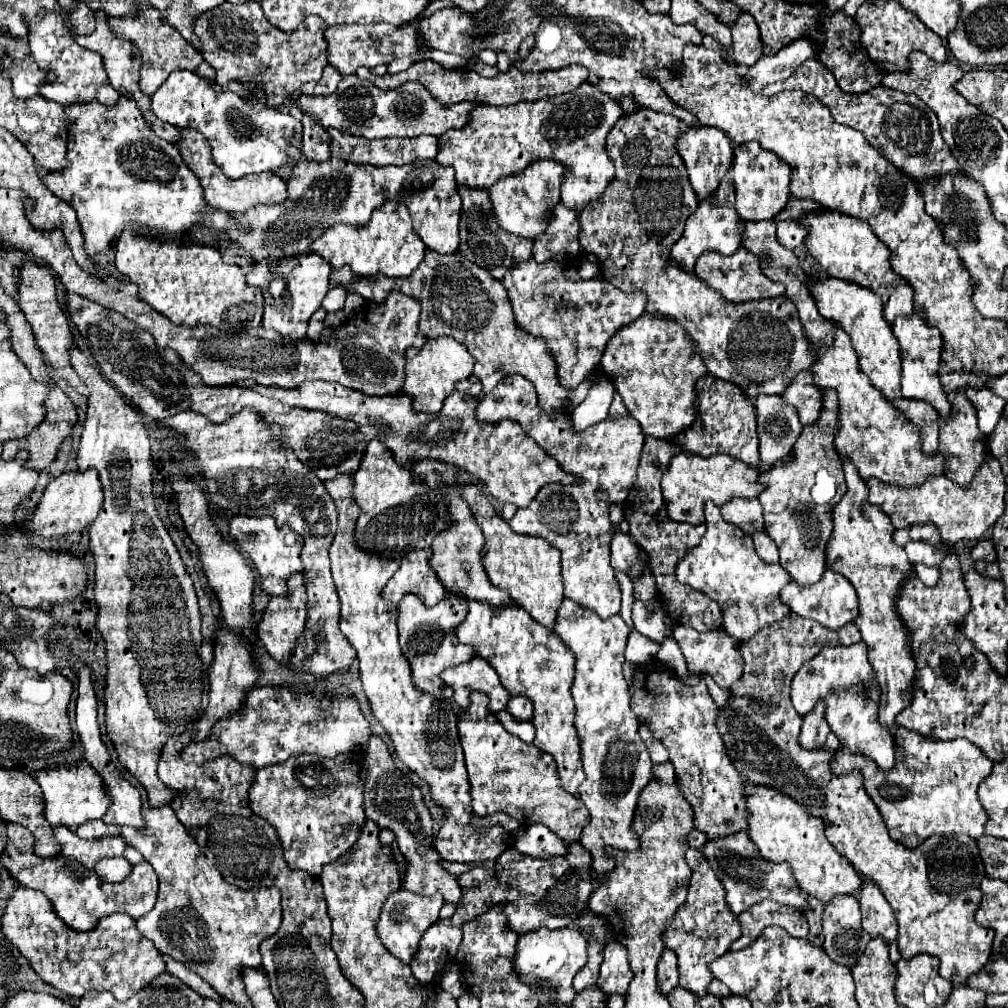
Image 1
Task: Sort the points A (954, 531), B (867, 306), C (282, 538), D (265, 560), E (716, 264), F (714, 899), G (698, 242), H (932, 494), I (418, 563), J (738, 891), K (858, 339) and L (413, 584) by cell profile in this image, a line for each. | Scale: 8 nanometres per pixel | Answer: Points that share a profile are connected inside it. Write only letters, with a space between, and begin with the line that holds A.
A H
B K
C D
E
F
G
I L
J

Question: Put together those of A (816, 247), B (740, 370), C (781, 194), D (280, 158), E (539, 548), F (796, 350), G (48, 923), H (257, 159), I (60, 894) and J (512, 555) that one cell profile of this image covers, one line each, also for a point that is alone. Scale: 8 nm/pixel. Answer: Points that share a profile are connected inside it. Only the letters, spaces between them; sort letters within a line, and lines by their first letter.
A
B F
C
D H
E J
G
I

